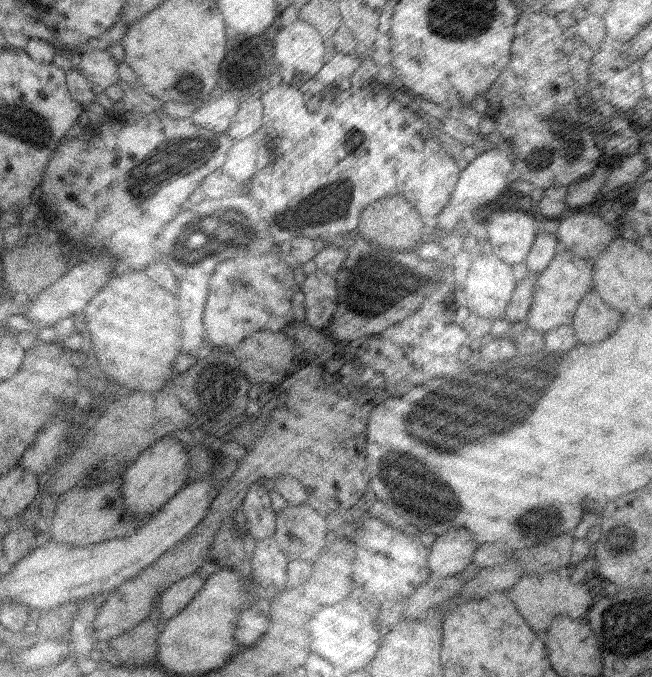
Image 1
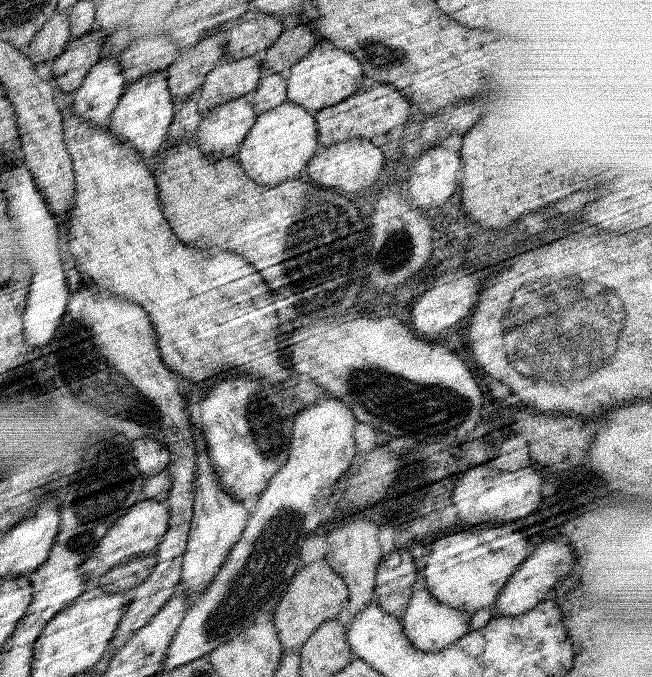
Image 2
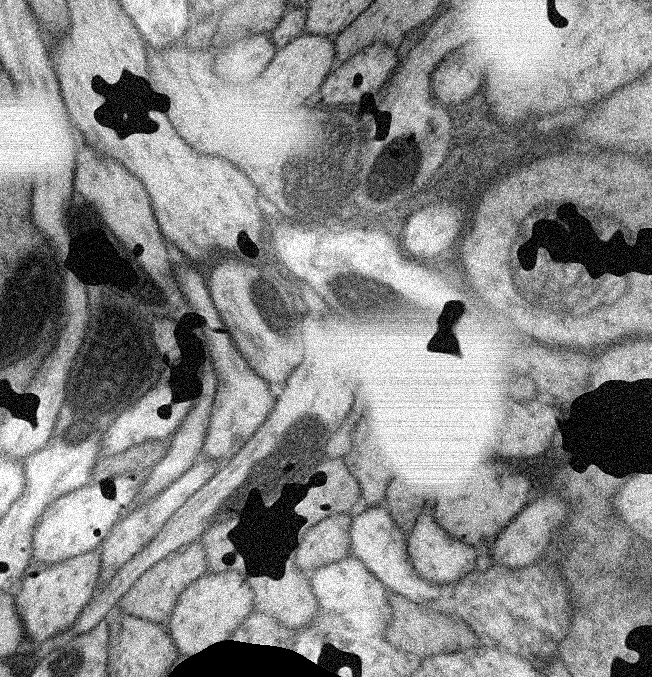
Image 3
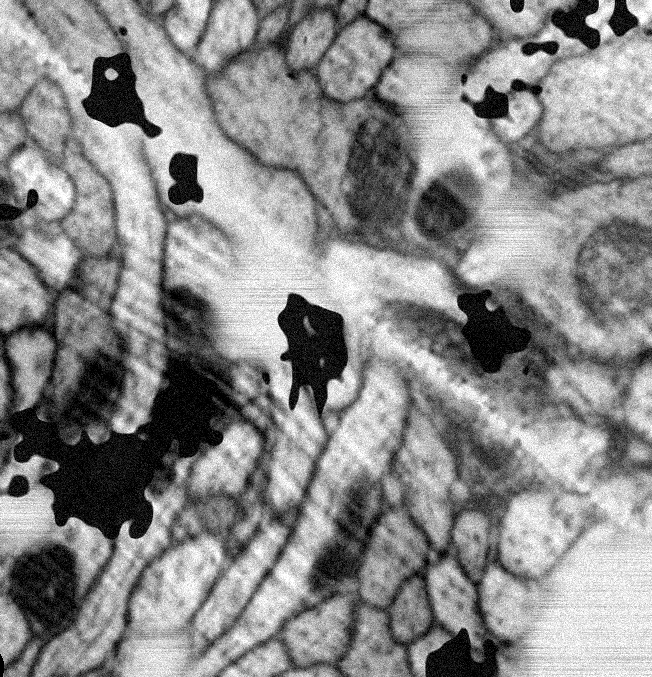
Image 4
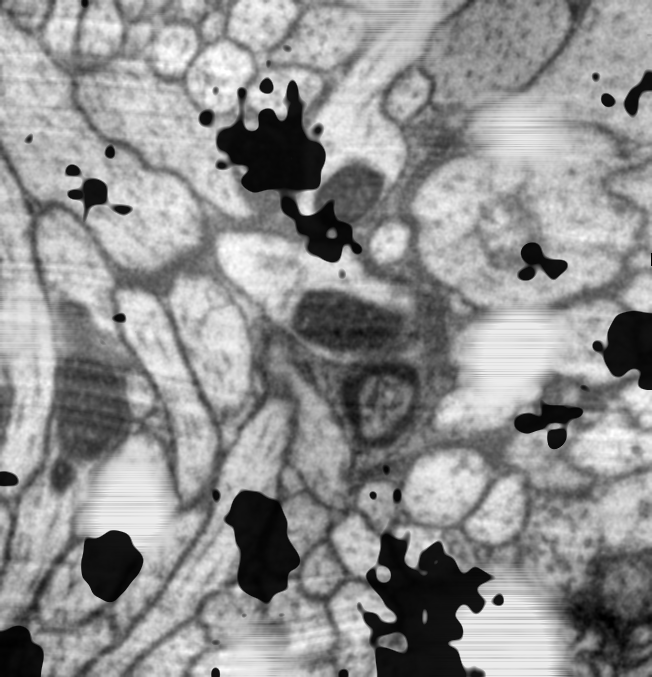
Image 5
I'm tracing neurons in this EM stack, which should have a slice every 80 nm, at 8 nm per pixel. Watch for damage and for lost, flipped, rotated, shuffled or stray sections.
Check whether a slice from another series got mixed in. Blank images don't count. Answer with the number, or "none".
1

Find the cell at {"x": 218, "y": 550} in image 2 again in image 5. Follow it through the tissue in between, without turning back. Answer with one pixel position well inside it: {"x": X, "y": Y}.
{"x": 147, "y": 327}

